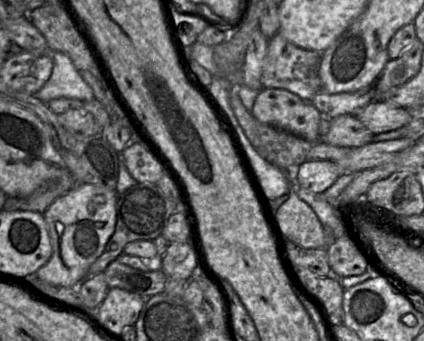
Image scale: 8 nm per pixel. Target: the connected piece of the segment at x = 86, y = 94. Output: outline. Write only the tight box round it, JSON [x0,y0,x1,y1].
[34,52,94,104]

